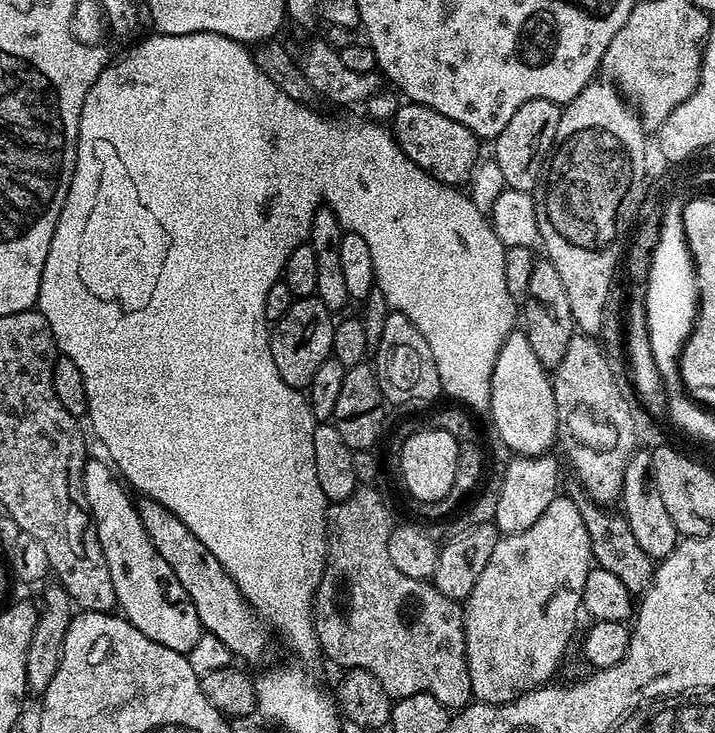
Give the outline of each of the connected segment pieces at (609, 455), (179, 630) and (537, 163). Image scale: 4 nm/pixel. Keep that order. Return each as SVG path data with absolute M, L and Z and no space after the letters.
M573 334L573 336L570 338L570 346L566 346L566 358L562 358L562 362L560 363L560 365L557 366L557 368L554 369L554 371L551 373L551 377L552 377L552 389L554 390L554 398L556 399L556 434L558 437L558 448L561 448L561 450L564 451L565 457L563 456L563 459L566 461L566 464L567 464L566 459L568 459L569 466L572 467L574 471L576 471L576 476L578 479L580 479L580 484L582 487L584 487L585 494L588 495L585 497L587 497L587 499L591 501L591 503L599 504L601 506L615 505L617 501L619 501L619 498L620 498L620 491L622 490L622 482L624 481L624 471L626 470L626 462L628 461L628 459L632 457L632 453L637 451L637 448L638 448L638 444L636 444L636 420L634 417L632 417L632 406L634 408L633 401L631 399L629 399L628 401L627 398L624 397L624 395L626 395L625 389L620 388L618 386L618 382L614 382L614 373L611 372L610 366L608 365L608 356L604 352L601 341L597 339L596 336L585 336L583 334Z
M89 458L84 463L82 486L96 525L98 542L106 554L119 611L125 620L142 630L146 638L187 654L202 633L198 610L194 610L194 602L190 602L186 590L182 590L182 582L174 578L174 570L170 570L162 554L154 550L154 542L150 542L136 509L137 501L128 497L130 492L125 481L107 459Z
M531 99L518 108L502 133L496 136L492 142L492 158L501 167L505 187L523 192L535 191L540 177L543 176L548 155L552 151L562 112L561 105L548 99Z

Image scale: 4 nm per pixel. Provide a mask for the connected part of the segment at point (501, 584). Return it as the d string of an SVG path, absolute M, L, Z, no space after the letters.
M556 495L534 526L501 535L494 554L490 554L490 562L486 562L486 570L478 574L478 582L474 582L468 599L463 601L466 662L472 694L479 703L509 704L524 692L545 687L555 677L552 675L563 662L564 651L576 632L576 615L582 612L586 574L594 567L594 561L580 504L564 495Z

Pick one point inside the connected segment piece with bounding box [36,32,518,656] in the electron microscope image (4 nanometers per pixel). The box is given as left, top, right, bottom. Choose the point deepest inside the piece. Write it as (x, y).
(195, 178)

